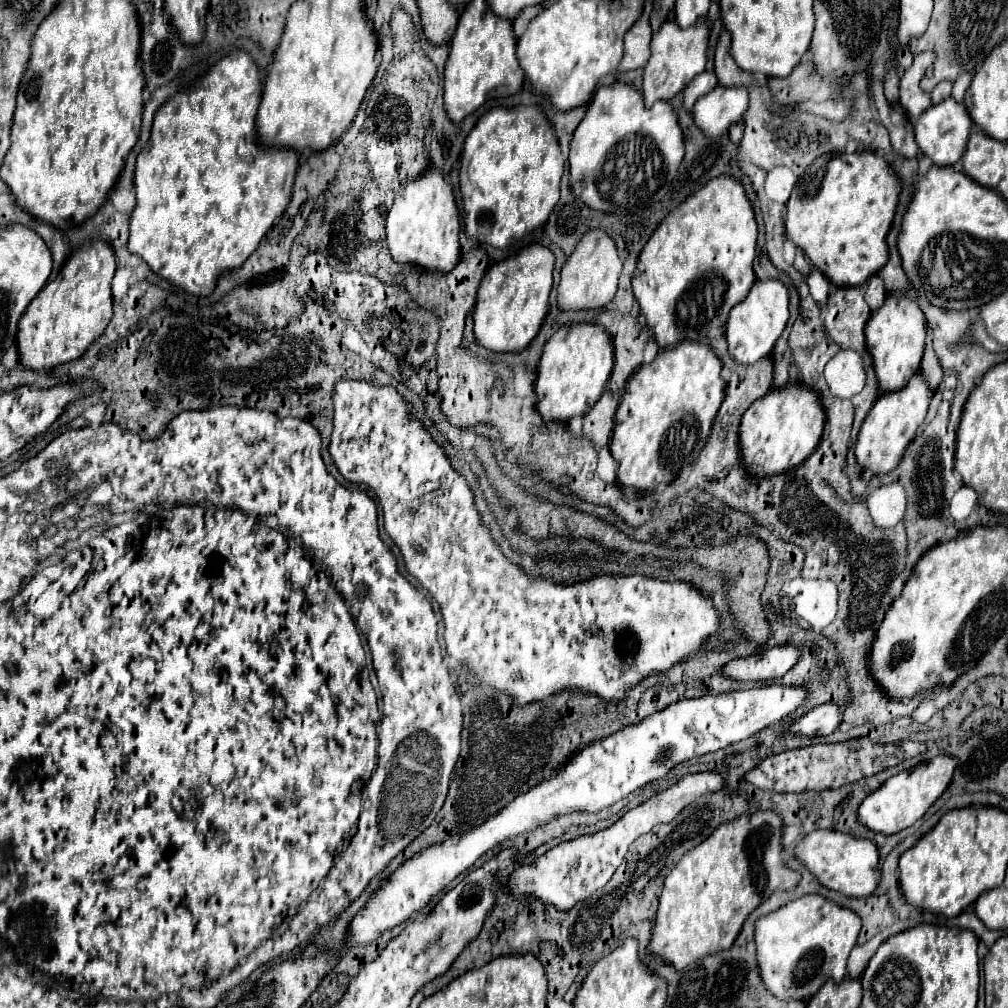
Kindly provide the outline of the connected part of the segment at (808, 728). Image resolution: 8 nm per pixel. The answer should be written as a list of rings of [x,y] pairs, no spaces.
[[[822,704],[812,708],[808,714],[804,714],[790,728],[790,732],[798,732],[808,738],[830,736],[840,724],[842,724],[842,710],[838,708],[838,704]]]

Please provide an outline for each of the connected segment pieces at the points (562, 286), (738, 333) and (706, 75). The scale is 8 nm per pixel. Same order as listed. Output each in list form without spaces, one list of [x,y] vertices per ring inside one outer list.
[[[602,228],[586,232],[560,272],[558,306],[562,310],[584,310],[584,308],[606,306],[616,294],[620,272],[622,272],[622,260],[616,252],[612,236],[608,236]]]
[[[756,280],[744,302],[734,306],[726,322],[728,352],[740,364],[754,364],[768,356],[788,322],[788,288],[778,280]]]
[[[706,70],[698,74],[698,76],[684,88],[684,106],[686,106],[688,110],[692,110],[696,98],[702,96],[702,94],[708,94],[716,84],[718,84],[718,80],[715,72]]]

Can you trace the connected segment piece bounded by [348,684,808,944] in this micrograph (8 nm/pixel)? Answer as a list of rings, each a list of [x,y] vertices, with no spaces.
[[[760,686],[742,692],[728,692],[718,696],[702,696],[692,700],[678,700],[674,706],[652,714],[638,726],[626,726],[620,732],[592,742],[590,746],[574,752],[574,758],[558,770],[550,780],[542,782],[534,790],[514,798],[506,810],[490,816],[486,824],[476,826],[476,830],[454,836],[446,844],[436,844],[424,848],[412,860],[406,860],[398,872],[370,898],[364,910],[360,910],[348,926],[350,944],[368,944],[376,940],[384,930],[404,922],[412,912],[422,910],[432,896],[436,896],[448,882],[452,882],[460,872],[470,868],[486,850],[494,844],[504,842],[510,836],[518,836],[538,824],[548,822],[558,814],[568,814],[574,810],[596,812],[602,810],[636,788],[662,778],[668,770],[688,758],[716,752],[740,740],[746,740],[768,726],[782,722],[808,696],[808,686]]]

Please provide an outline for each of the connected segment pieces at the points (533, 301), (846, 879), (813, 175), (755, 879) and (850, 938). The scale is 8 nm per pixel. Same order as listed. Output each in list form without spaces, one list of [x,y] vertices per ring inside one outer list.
[[[534,242],[522,248],[516,256],[494,264],[480,282],[478,300],[474,306],[474,336],[476,342],[494,352],[520,352],[538,334],[552,290],[554,254]]]
[[[816,830],[810,836],[804,836],[804,840],[796,846],[796,856],[818,878],[822,886],[842,892],[844,896],[866,898],[876,892],[882,878],[878,846],[872,840],[856,838],[848,832]]]
[[[874,150],[826,154],[798,178],[786,204],[786,236],[838,286],[860,286],[888,262],[886,234],[892,226],[902,180]]]
[[[766,810],[766,812],[744,814],[734,822],[718,826],[710,834],[710,838],[706,838],[706,842],[686,852],[664,880],[664,890],[660,896],[648,950],[662,956],[672,966],[678,966],[678,970],[706,954],[728,950],[734,944],[748,914],[754,908],[758,908],[762,900],[768,900],[778,890],[790,892],[800,884],[802,878],[800,872],[784,862],[782,830],[784,830],[784,822],[776,812]]]
[[[820,894],[802,896],[760,918],[756,922],[754,942],[766,988],[778,998],[808,1000],[824,982],[842,982],[846,976],[846,958],[856,944],[858,932],[858,914]]]

